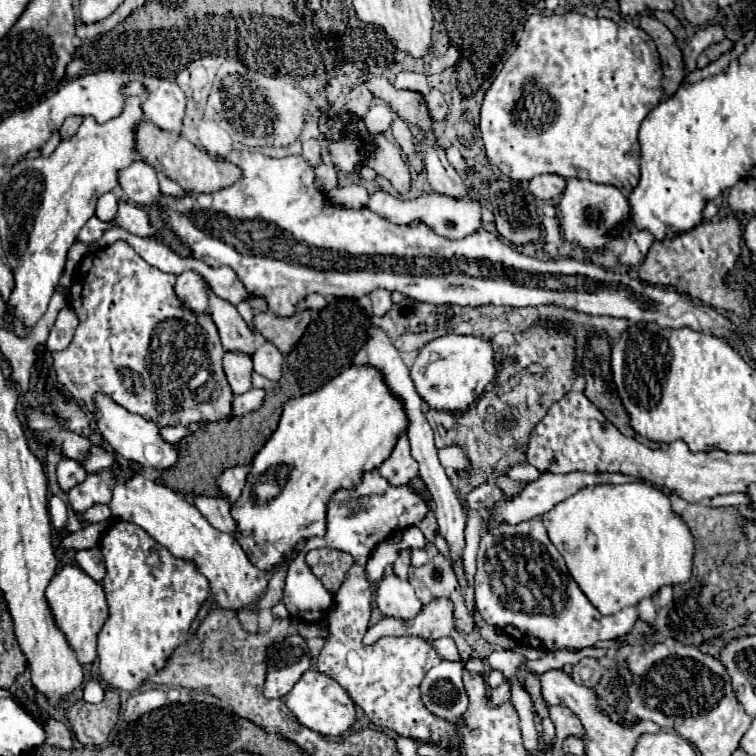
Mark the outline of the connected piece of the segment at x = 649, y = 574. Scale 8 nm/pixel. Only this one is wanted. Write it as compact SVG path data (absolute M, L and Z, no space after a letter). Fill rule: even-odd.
M603 483L583 487L569 499L557 503L541 517L551 543L561 551L575 583L585 591L585 597L599 609L601 615L613 615L621 607L637 605L645 597L653 597L663 585L687 583L693 569L693 535L687 523L671 509L671 499L661 489L643 483Z

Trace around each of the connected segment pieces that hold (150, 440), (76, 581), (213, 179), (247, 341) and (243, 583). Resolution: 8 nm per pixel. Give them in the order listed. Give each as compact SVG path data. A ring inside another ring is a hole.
M97 395L97 411L95 411L95 421L99 427L99 433L103 435L103 439L111 445L111 449L125 461L129 463L137 463L139 467L153 467L153 469L169 469L173 467L173 463L177 463L179 455L177 455L177 445L167 443L161 437L161 429L147 419L141 419L139 415L133 415L129 411L125 411L123 407L119 407L117 403L113 403L109 397L105 395Z
M65 565L47 587L47 601L59 629L67 635L69 645L75 649L81 665L91 665L97 657L97 633L101 631L105 619L109 617L109 605L105 599L103 585L89 579L85 571L77 565Z
M145 119L137 125L137 131L135 131L135 151L141 155L145 163L149 163L159 173L163 171L163 175L167 175L169 179L177 181L187 193L191 191L193 193L213 193L227 185L233 185L241 177L239 167L235 167L233 163L225 163L215 157L209 157L207 153L197 149L187 139L175 133L167 133Z
M209 291L209 315L213 317L219 329L225 351L241 351L243 355L253 355L253 351L257 351L257 337L243 321L243 317L237 313L235 305L215 297L211 291Z
M135 473L123 483L113 485L113 509L115 519L131 521L143 527L157 543L167 547L175 557L189 559L197 569L209 579L211 593L215 595L215 605L225 609L247 609L257 603L259 595L267 587L265 571L257 569L233 539L233 535L217 531L207 523L207 519L197 511L197 507L179 495L177 491Z

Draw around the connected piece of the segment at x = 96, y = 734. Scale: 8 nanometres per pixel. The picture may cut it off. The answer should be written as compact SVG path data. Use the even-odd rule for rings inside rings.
M109 687L105 691L105 699L97 705L77 699L65 709L65 719L79 743L101 745L117 723L120 708L119 691Z

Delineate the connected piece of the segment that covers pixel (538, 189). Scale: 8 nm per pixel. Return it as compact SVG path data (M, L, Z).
M537 175L529 181L529 189L537 199L551 201L551 199L557 199L561 191L565 191L565 183L567 181L559 175Z

